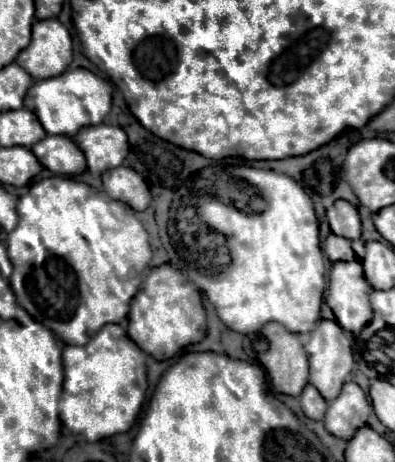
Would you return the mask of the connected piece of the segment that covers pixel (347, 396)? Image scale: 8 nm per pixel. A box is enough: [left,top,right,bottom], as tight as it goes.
[325,382,371,440]

